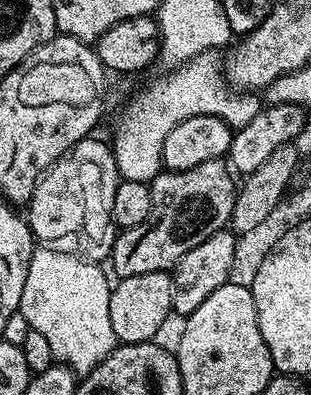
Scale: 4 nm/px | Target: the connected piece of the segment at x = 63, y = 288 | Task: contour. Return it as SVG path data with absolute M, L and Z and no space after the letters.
M44 244L33 249L30 264L26 272L26 284L22 288L22 300L19 312L26 318L30 330L42 332L42 337L50 344L52 357L57 363L68 366L77 376L89 374L118 343L114 336L114 328L110 328L110 289L109 275L104 275L105 267L95 262L87 262L77 254L69 254L67 250L53 248Z

